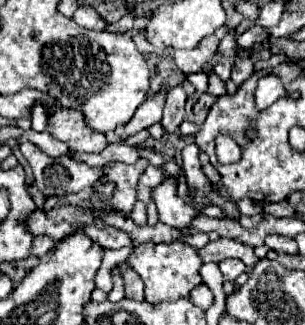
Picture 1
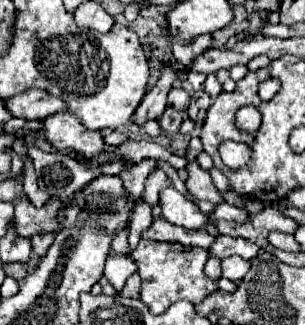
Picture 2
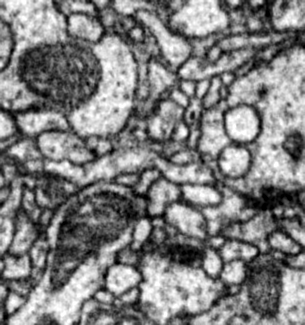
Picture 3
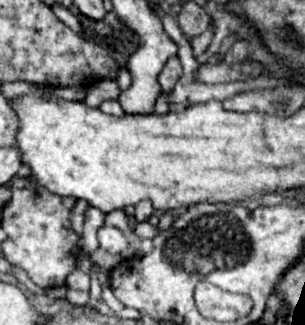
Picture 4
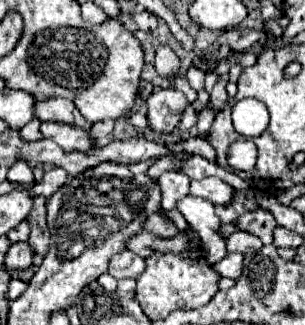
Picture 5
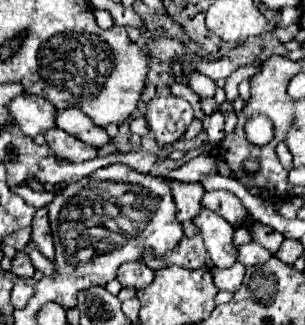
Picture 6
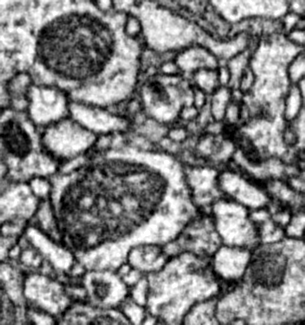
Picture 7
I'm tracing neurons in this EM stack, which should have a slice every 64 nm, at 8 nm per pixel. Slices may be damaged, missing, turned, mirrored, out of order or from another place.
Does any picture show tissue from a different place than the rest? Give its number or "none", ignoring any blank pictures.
4

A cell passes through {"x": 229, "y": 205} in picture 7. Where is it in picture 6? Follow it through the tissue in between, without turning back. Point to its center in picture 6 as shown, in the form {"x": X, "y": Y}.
{"x": 218, "y": 235}

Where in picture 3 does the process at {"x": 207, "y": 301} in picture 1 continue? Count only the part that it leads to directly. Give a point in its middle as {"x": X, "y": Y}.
{"x": 280, "y": 301}

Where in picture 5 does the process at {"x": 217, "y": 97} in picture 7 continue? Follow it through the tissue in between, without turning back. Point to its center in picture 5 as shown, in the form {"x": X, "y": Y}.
{"x": 205, "y": 121}

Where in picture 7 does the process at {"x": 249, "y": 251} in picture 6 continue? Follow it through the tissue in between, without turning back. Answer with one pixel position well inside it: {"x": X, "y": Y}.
{"x": 268, "y": 232}

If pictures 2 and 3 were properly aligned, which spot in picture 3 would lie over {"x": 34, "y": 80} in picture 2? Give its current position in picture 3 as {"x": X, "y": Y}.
{"x": 26, "y": 95}

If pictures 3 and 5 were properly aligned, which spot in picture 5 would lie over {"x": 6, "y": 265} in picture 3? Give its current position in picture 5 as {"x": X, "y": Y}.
{"x": 7, "y": 249}

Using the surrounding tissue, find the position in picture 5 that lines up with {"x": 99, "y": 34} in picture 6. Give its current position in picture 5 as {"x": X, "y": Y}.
{"x": 88, "y": 26}

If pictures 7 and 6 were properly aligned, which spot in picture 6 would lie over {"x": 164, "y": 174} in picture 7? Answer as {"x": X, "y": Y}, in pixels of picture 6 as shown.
{"x": 159, "y": 190}

